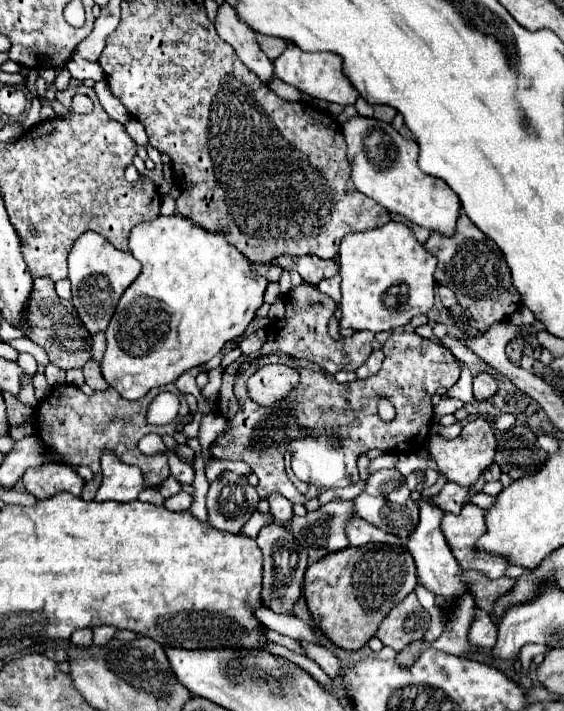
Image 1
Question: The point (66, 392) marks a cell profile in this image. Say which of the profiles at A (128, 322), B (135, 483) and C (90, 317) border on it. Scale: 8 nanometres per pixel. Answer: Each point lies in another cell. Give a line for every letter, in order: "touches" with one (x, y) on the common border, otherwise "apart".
A: touches (140, 397)
B: touches (123, 461)
C: apart

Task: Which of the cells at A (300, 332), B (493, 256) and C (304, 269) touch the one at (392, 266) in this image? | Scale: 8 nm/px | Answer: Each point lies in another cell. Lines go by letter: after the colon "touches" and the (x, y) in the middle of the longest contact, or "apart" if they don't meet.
A: touches (366, 330)
B: touches (436, 262)
C: touches (339, 265)

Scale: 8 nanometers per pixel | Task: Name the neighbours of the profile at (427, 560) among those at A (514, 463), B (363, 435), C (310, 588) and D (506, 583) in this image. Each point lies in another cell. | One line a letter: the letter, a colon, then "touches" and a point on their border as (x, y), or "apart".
A: apart
B: apart
C: touches (413, 562)
D: touches (464, 581)

